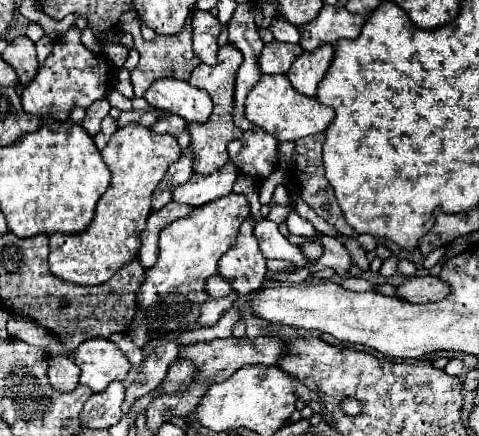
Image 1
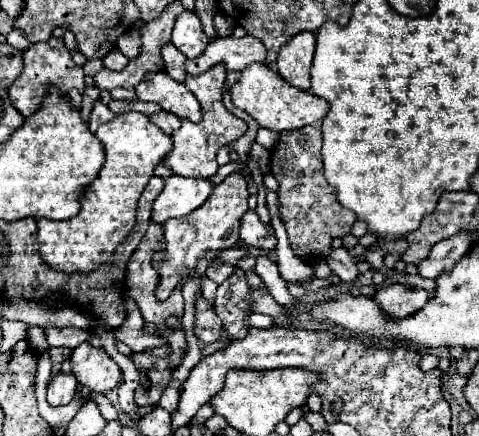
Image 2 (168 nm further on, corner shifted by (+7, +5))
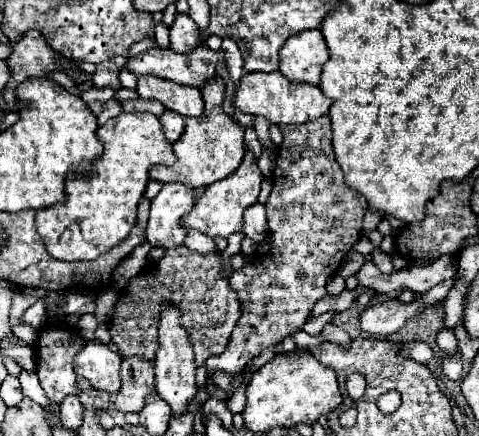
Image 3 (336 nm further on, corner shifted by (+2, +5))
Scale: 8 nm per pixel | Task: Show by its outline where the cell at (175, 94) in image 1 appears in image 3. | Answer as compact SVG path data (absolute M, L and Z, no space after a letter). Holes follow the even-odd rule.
M145 75L137 81L137 93L141 99L161 101L167 109L183 117L201 117L203 113L203 99L197 87L179 85L173 81Z

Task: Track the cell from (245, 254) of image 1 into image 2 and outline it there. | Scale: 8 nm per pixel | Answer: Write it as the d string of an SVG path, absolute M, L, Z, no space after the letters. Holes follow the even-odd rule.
M240 241L240 243L234 245L232 249L224 249L224 251L220 251L220 253L218 253L218 259L224 261L224 263L230 263L232 267L236 267L238 259L244 257L244 255L248 255L248 253L246 253L246 249L242 249L242 241Z

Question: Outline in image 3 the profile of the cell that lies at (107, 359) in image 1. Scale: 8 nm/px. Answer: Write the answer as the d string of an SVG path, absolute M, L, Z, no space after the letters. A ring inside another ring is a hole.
M89 341L77 353L73 361L73 369L79 377L85 377L91 381L93 389L117 393L121 389L121 375L119 375L121 355L113 353L107 345L99 341Z

